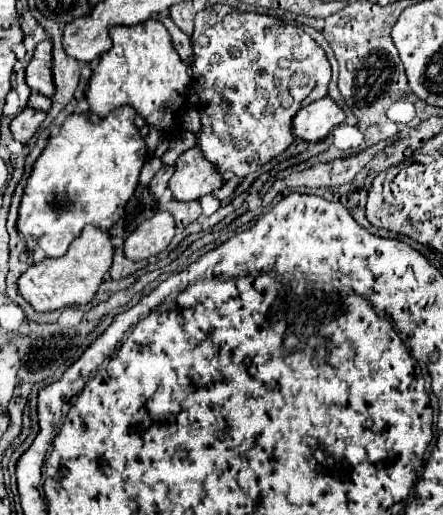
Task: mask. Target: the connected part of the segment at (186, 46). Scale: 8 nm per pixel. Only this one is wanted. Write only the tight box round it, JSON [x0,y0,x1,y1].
[159,18,193,66]

